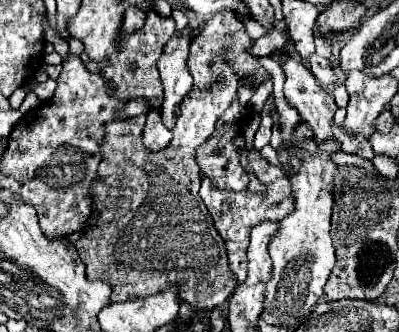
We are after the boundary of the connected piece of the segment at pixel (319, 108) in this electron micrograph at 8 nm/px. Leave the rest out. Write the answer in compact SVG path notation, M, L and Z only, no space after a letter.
M289 55L285 63L279 63L279 67L281 67L283 73L285 73L285 89L283 89L285 99L287 99L291 105L295 105L297 111L299 111L299 115L301 115L301 119L307 121L307 123L313 127L317 145L319 145L321 149L329 151L329 153L339 151L339 143L333 139L333 133L331 133L331 119L333 119L333 115L335 115L335 109L337 109L335 99L333 99L319 83L315 83L317 79L315 79L313 73L309 71L309 67L301 63L299 57Z

